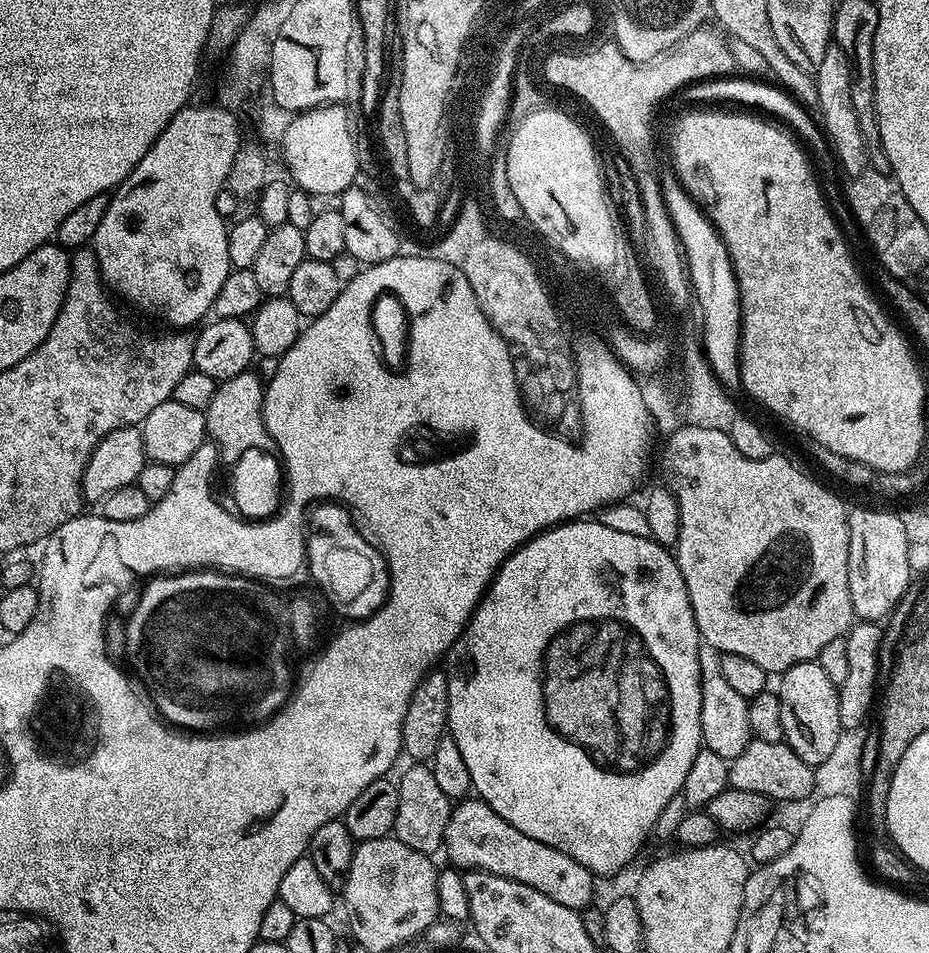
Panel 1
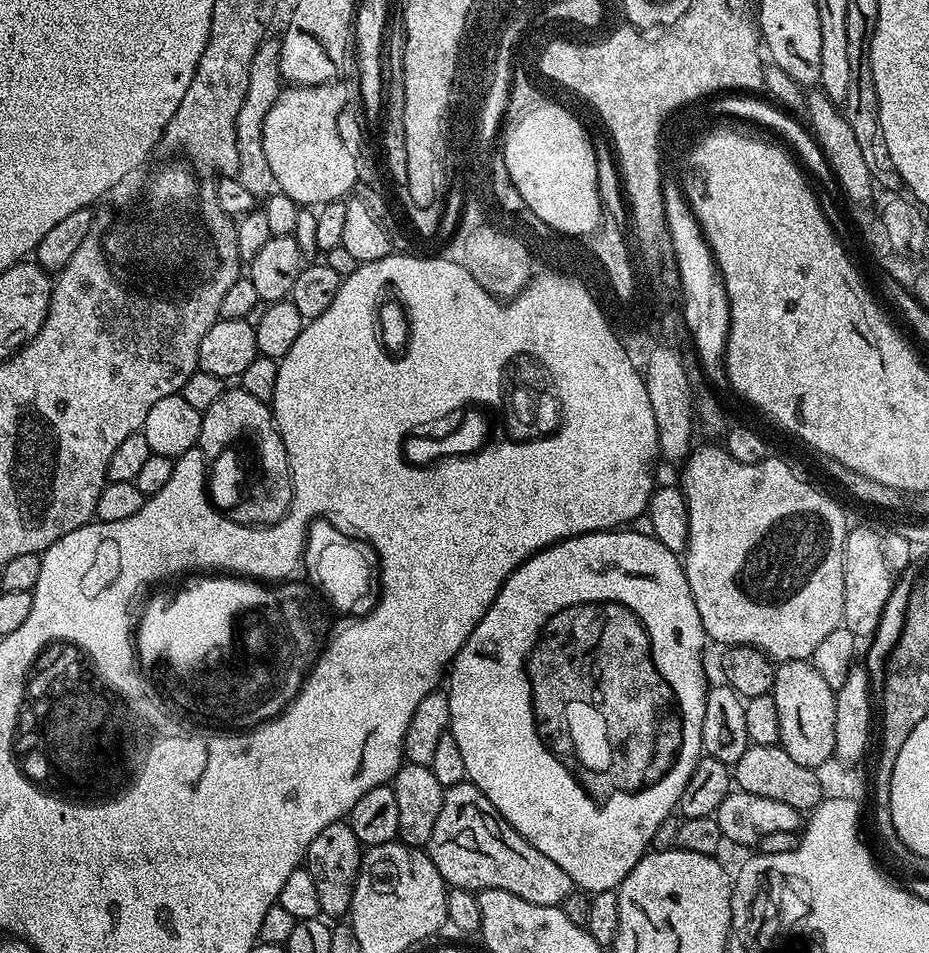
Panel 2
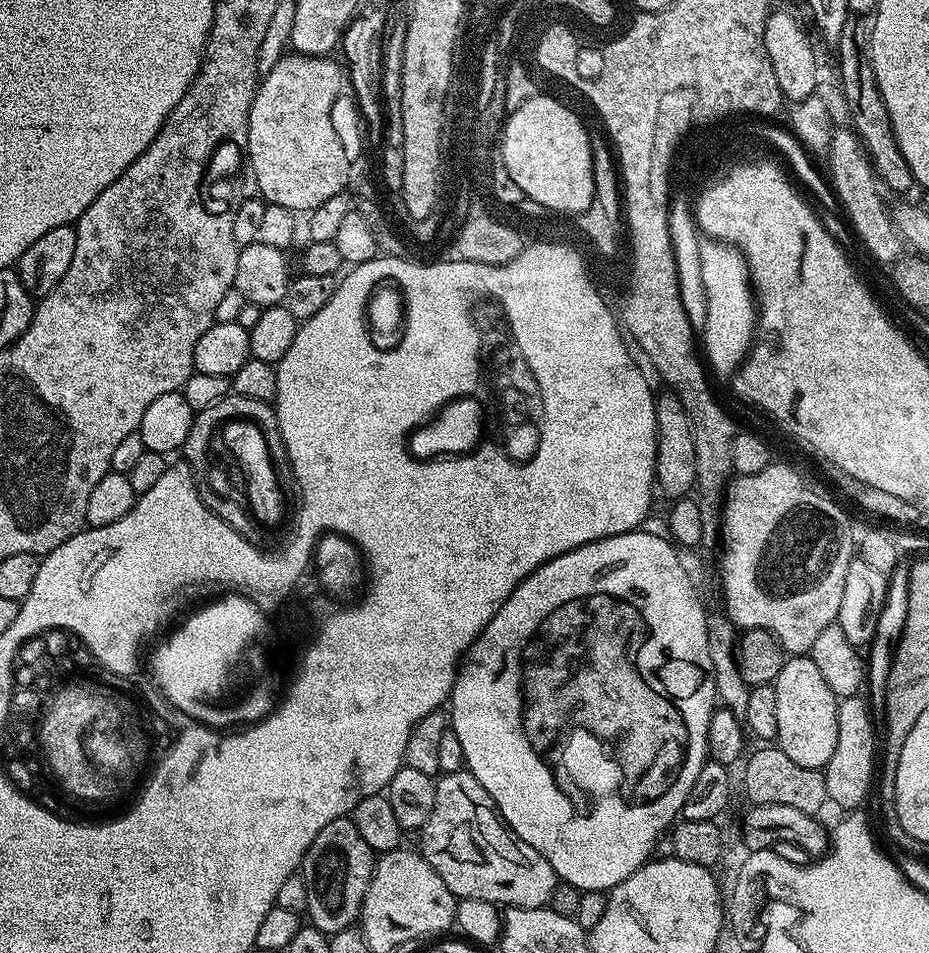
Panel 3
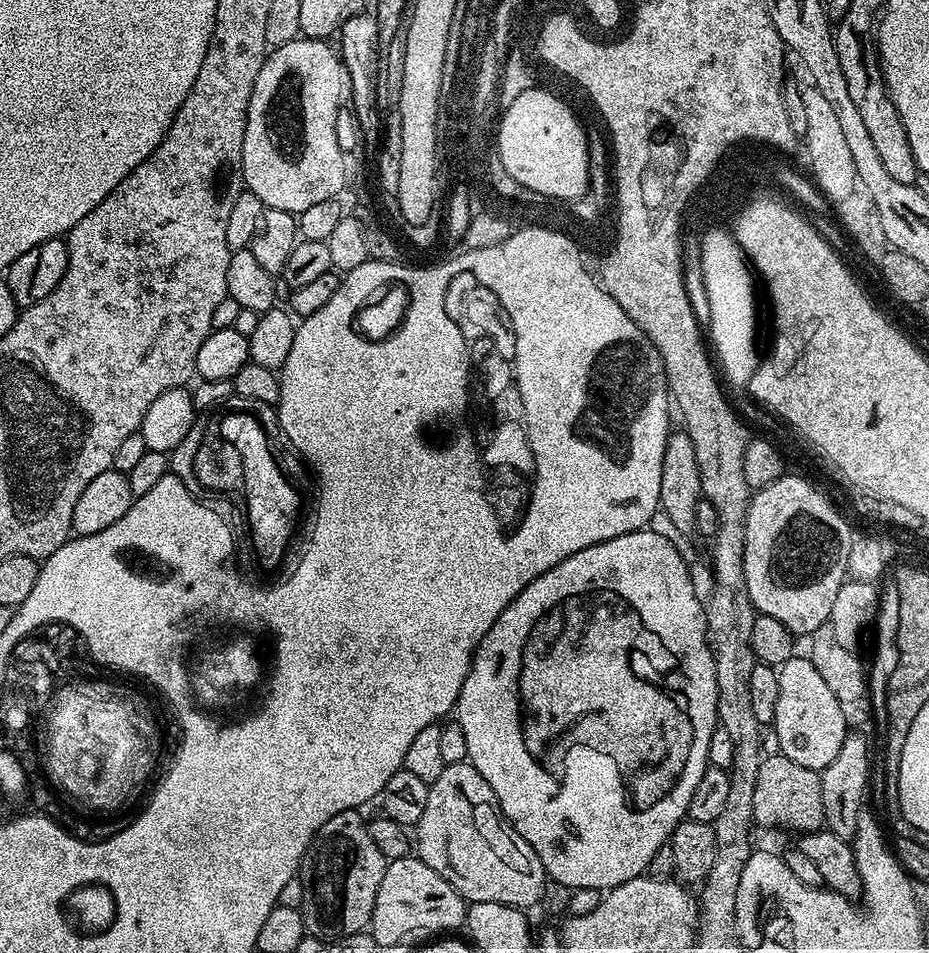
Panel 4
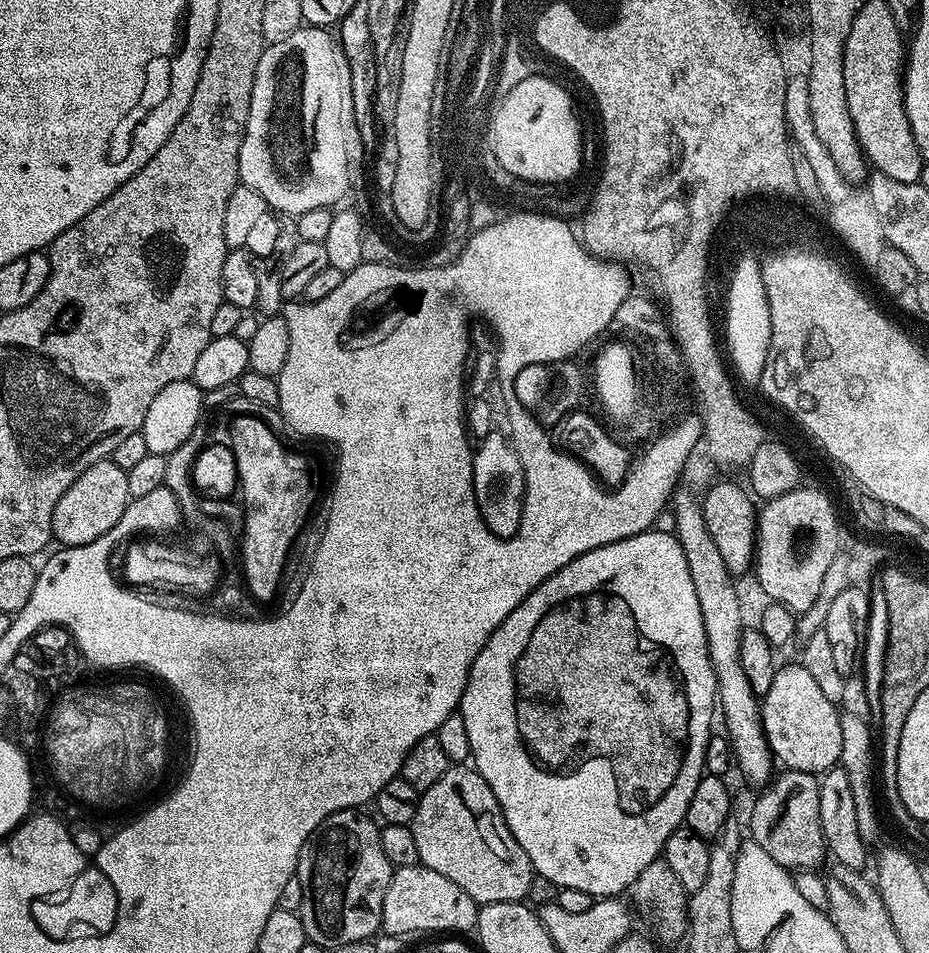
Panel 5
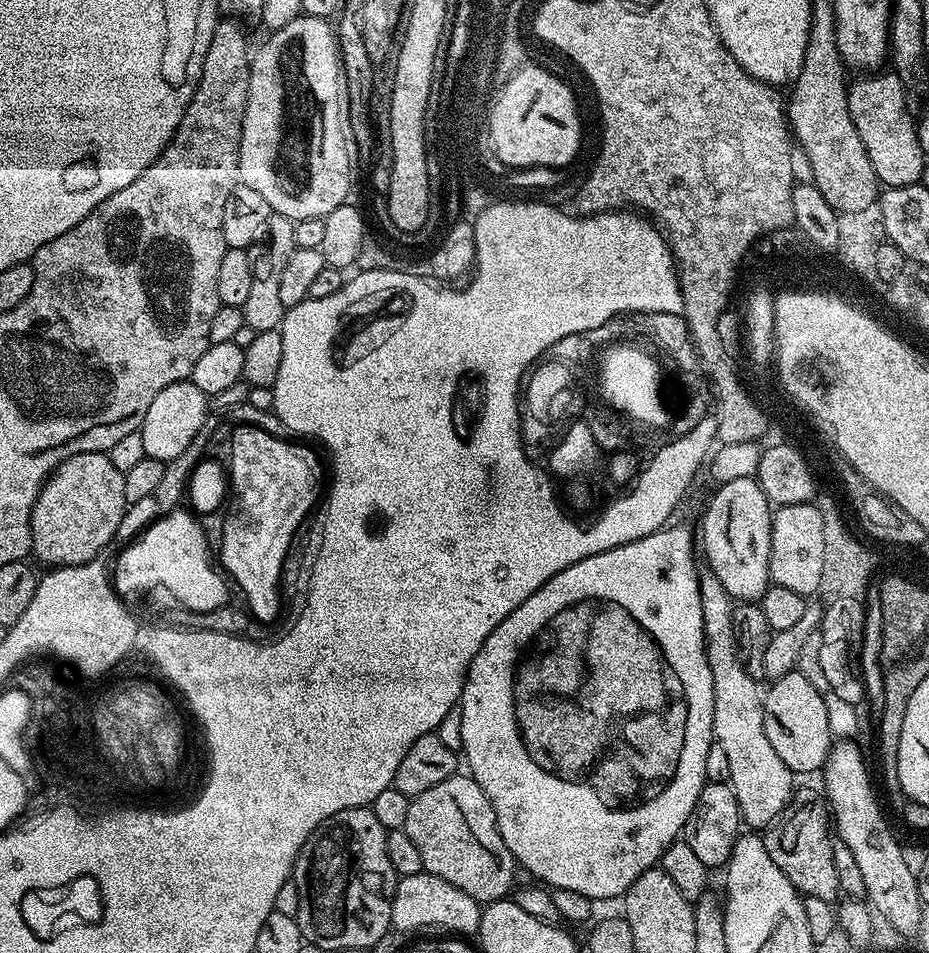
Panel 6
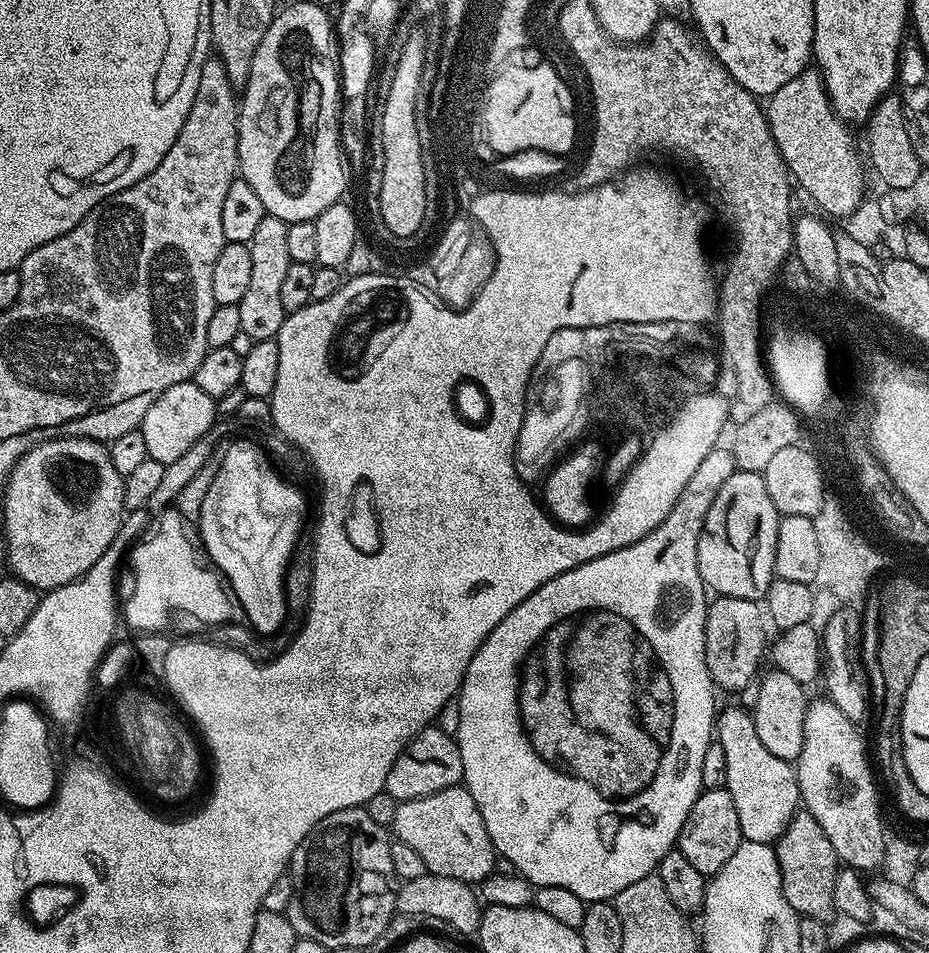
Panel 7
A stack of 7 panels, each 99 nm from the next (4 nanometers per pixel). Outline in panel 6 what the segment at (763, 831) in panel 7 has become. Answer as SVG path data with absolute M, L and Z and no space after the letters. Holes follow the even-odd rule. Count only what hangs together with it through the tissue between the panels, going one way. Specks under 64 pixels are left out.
M700 572L702 594L702 622L704 623L704 649L714 678L714 722L712 734L715 743L726 750L732 775L730 783L740 807L740 818L749 829L763 830L788 805L794 791L794 773L778 758L770 738L766 738L762 688L756 685L757 677L749 672L736 643L732 609L734 598L718 582L714 573Z

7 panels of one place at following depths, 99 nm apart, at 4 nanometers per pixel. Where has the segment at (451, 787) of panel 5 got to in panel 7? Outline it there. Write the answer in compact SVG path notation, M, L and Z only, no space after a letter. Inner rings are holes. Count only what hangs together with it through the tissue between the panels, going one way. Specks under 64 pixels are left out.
M463 786L438 790L438 794L430 794L426 798L399 801L390 832L395 839L406 842L406 846L412 847L421 856L422 862L426 862L426 873L433 876L454 878L463 884L476 886L484 877L493 875L496 867L497 850L492 845L490 834L486 834L478 806L474 806L474 798L470 798L468 789Z

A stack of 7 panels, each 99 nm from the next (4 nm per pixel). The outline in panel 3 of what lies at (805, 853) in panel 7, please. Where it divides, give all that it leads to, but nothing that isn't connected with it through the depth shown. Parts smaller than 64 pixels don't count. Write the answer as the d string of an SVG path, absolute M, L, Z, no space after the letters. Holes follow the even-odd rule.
M760 746L750 756L743 761L744 792L748 795L749 805L778 803L782 806L794 806L810 816L816 816L823 810L824 804L829 803L821 769L798 766L798 762L793 762L779 746Z

